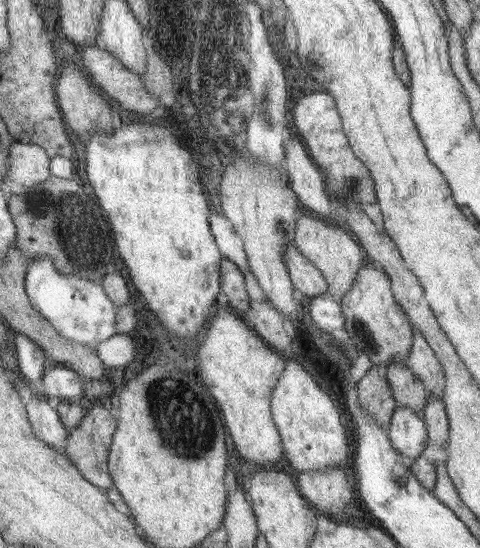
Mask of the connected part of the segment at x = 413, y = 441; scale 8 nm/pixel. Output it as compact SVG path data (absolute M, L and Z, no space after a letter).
M397 406L389 420L389 442L391 446L409 460L421 456L429 440L429 430L425 430L425 422L411 408Z

